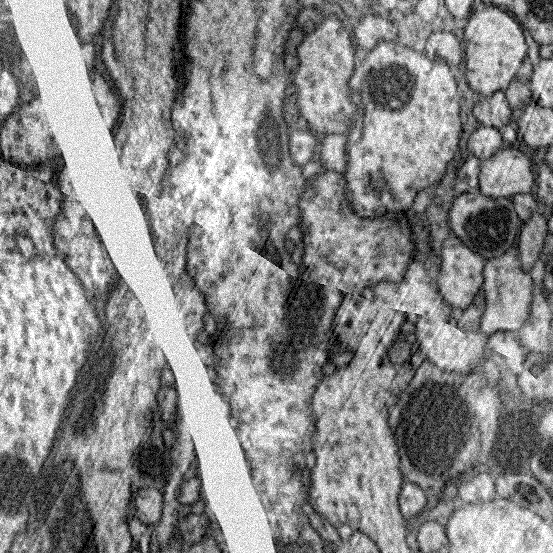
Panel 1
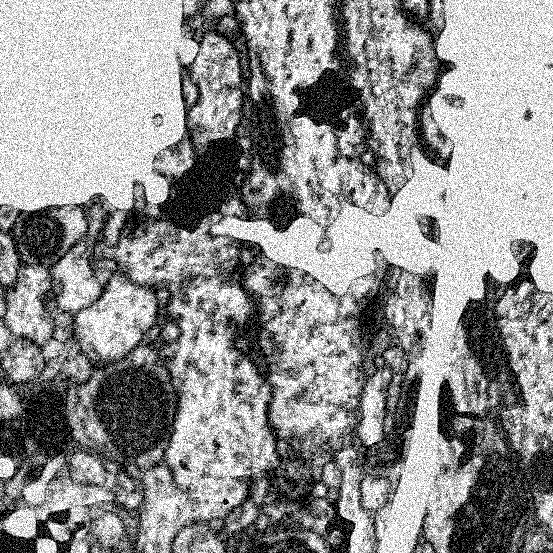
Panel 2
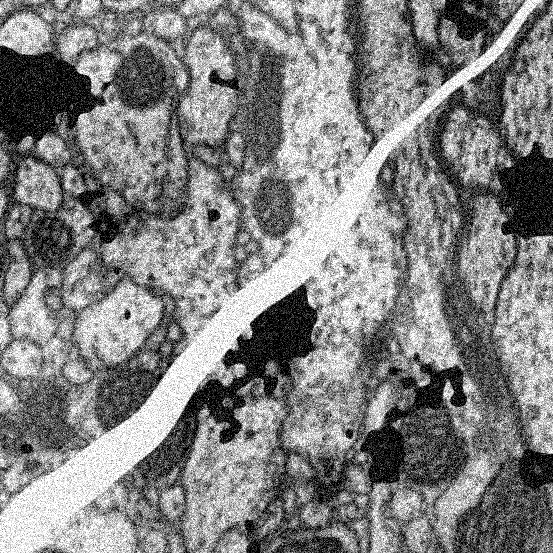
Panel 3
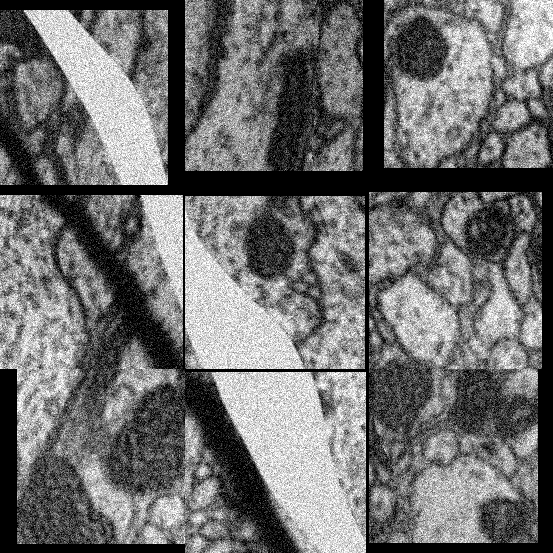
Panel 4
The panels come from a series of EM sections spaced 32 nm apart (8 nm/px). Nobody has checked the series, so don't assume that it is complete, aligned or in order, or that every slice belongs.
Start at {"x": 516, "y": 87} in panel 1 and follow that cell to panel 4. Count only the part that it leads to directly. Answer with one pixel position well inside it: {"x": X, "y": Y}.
{"x": 552, "y": 75}

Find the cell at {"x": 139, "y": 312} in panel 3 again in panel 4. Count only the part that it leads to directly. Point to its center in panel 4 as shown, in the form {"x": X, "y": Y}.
{"x": 429, "y": 327}

